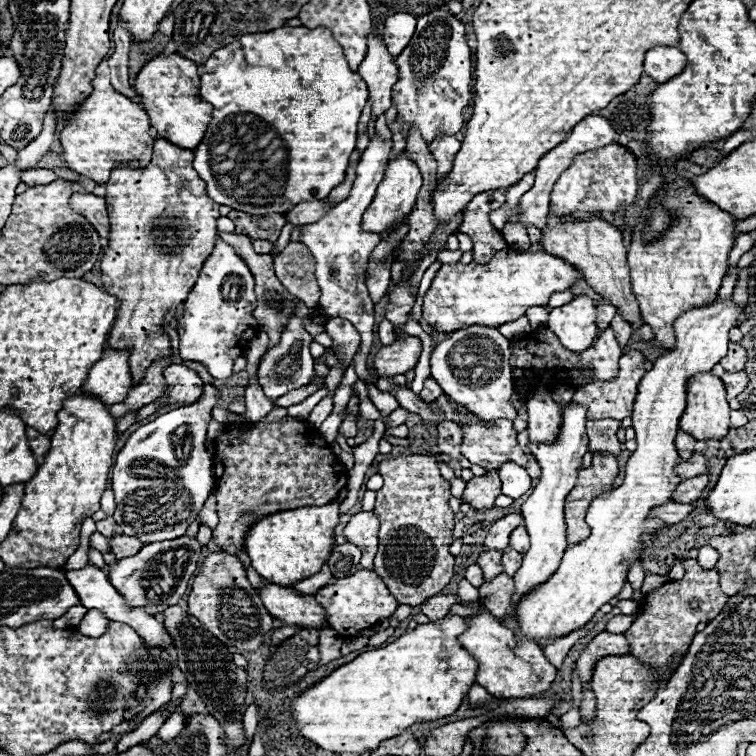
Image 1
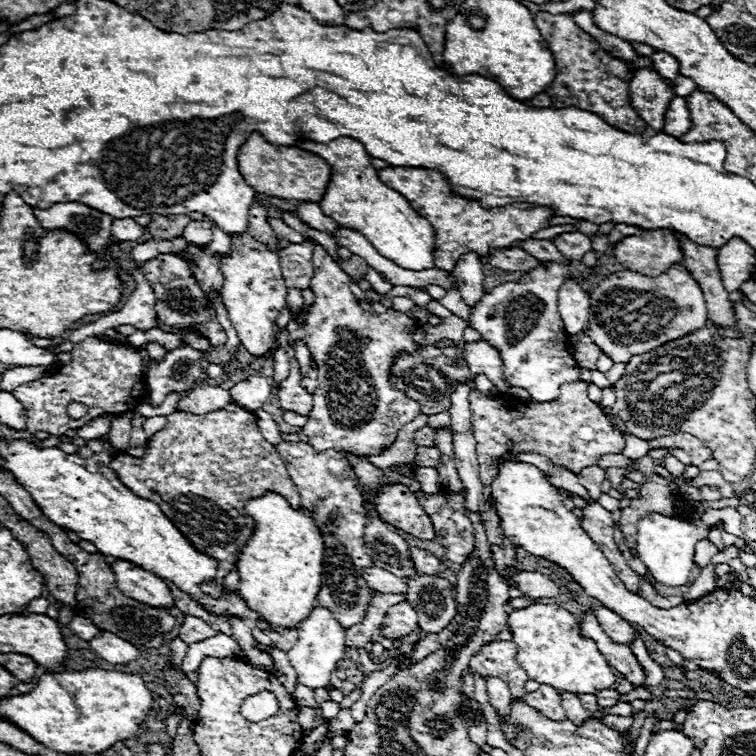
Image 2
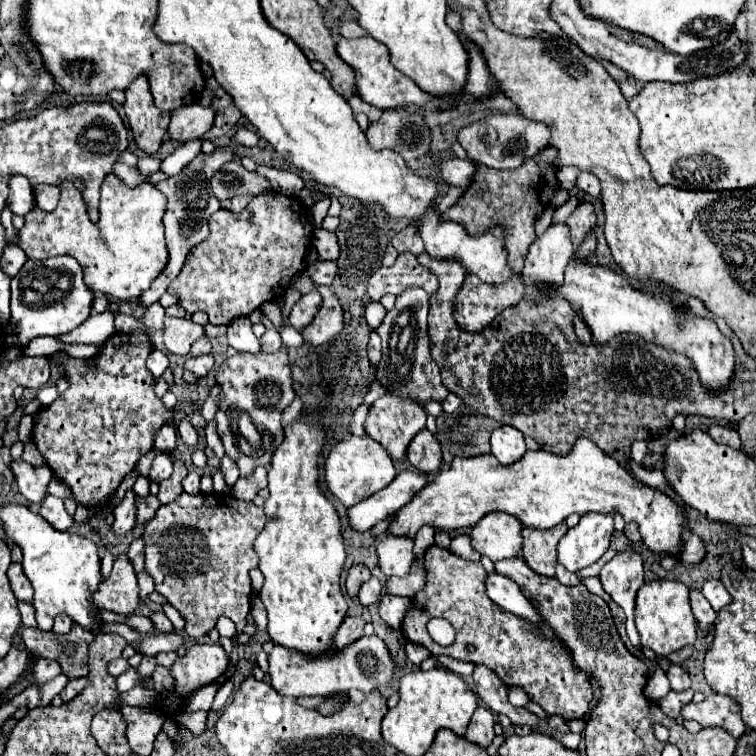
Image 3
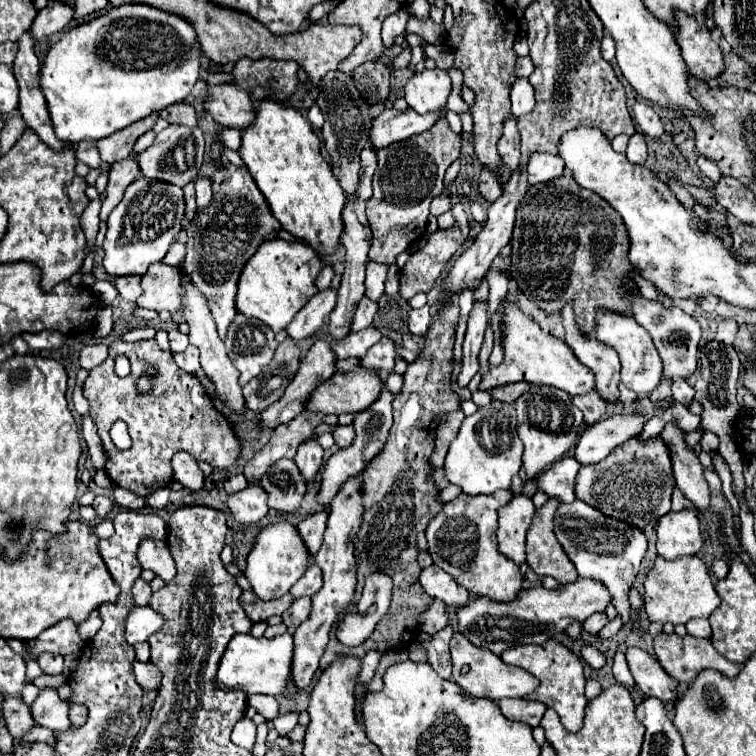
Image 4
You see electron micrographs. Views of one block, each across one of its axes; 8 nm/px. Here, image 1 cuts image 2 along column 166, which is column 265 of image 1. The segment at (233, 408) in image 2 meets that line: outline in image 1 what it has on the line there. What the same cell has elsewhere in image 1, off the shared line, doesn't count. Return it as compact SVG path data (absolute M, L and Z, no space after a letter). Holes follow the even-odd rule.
M284 416L274 422L260 418L258 422L224 424L224 432L214 444L214 494L220 522L212 530L212 538L220 552L236 554L244 550L246 530L268 514L330 504L348 480L330 444L308 420Z

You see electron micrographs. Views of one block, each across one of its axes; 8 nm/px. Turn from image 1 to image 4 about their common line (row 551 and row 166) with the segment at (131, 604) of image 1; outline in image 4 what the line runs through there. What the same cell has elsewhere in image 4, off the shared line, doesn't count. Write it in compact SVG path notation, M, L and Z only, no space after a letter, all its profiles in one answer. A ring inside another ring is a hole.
M170 124L166 130L162 130L154 144L138 156L142 176L148 180L164 180L176 186L184 186L186 182L194 180L204 158L204 132L194 126L182 126L182 124Z

